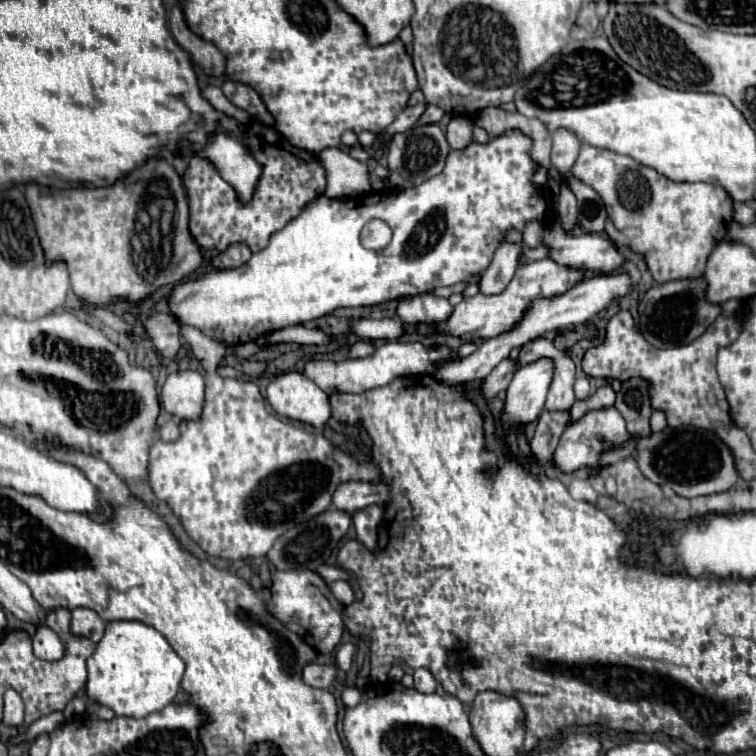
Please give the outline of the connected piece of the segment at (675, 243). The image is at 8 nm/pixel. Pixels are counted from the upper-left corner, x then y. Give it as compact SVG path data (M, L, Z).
M581 145L571 173L599 193L609 219L629 239L629 247L645 257L657 283L701 277L709 253L721 243L733 221L733 201L721 185L677 183L607 149Z

